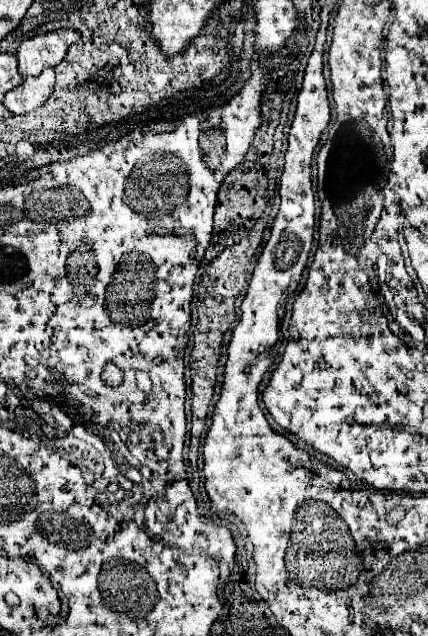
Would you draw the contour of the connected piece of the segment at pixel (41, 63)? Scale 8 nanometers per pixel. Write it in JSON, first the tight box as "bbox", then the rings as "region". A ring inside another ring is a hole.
{"bbox":[17,29,79,77],"region":[[[57,29],[23,41],[17,49],[19,73],[29,77],[39,75],[45,67],[59,65],[75,41],[79,41],[79,35],[73,29]]]}

